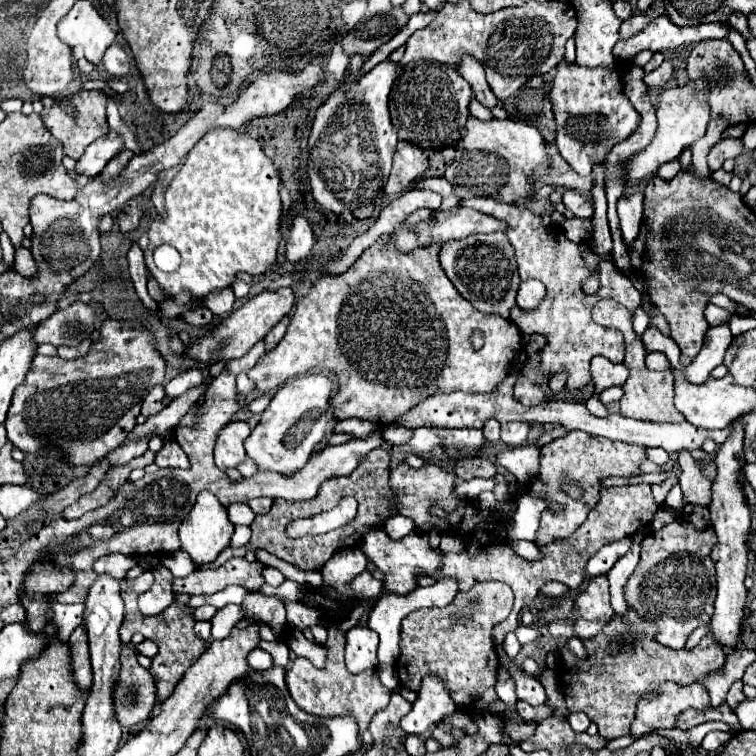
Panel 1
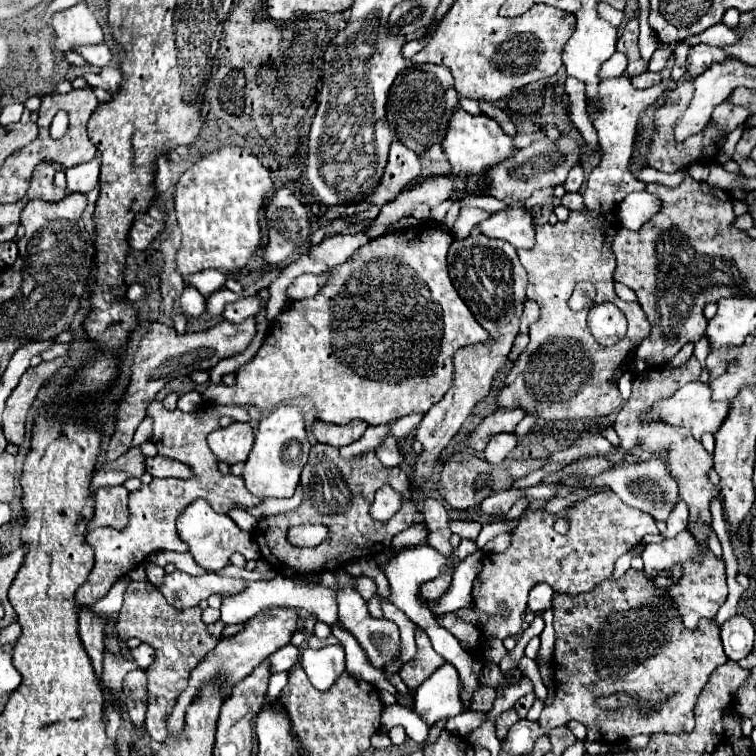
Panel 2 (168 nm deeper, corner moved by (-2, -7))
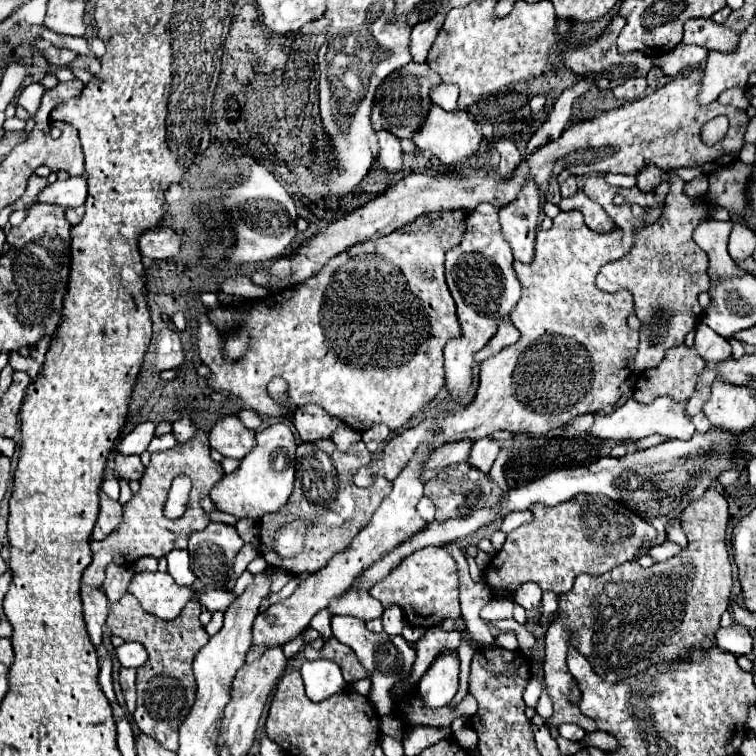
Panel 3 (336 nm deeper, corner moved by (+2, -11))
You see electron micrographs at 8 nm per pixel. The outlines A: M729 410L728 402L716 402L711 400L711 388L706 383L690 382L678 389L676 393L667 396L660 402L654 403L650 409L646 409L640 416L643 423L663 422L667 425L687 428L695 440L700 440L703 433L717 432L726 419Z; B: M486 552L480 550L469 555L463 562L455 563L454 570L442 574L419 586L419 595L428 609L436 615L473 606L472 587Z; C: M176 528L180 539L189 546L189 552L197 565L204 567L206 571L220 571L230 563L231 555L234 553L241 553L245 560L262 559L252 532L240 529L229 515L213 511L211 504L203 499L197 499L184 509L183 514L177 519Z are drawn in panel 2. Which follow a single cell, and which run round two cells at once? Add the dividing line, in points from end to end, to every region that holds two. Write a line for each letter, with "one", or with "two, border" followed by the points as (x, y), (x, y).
A: one
B: two, border (452, 572), (451, 582), (446, 593), (439, 599), (426, 603)
C: one

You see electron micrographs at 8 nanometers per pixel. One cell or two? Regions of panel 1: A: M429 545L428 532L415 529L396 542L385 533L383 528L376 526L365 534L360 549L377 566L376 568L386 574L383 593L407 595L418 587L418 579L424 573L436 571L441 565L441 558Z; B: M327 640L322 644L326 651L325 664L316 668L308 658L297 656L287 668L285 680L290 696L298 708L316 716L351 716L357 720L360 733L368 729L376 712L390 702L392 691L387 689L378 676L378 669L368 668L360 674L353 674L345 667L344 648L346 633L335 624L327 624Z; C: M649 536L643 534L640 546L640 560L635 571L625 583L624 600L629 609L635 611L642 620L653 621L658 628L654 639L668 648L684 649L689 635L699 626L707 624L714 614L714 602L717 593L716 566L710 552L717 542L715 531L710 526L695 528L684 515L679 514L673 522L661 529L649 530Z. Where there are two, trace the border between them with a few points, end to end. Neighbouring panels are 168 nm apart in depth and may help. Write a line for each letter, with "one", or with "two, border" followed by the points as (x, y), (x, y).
A: one
B: one
C: one

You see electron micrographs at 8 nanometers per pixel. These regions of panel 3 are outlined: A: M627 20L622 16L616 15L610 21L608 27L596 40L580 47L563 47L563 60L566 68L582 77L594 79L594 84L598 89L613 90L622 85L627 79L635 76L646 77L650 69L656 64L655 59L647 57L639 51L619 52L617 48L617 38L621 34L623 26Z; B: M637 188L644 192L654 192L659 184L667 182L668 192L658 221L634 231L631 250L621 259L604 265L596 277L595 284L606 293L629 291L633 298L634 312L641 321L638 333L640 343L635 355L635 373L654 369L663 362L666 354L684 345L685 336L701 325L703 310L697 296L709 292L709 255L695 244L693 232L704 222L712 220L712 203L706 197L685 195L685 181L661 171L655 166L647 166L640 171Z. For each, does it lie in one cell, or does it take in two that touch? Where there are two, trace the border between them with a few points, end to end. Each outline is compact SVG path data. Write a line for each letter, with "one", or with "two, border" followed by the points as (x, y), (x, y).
A: one
B: one

